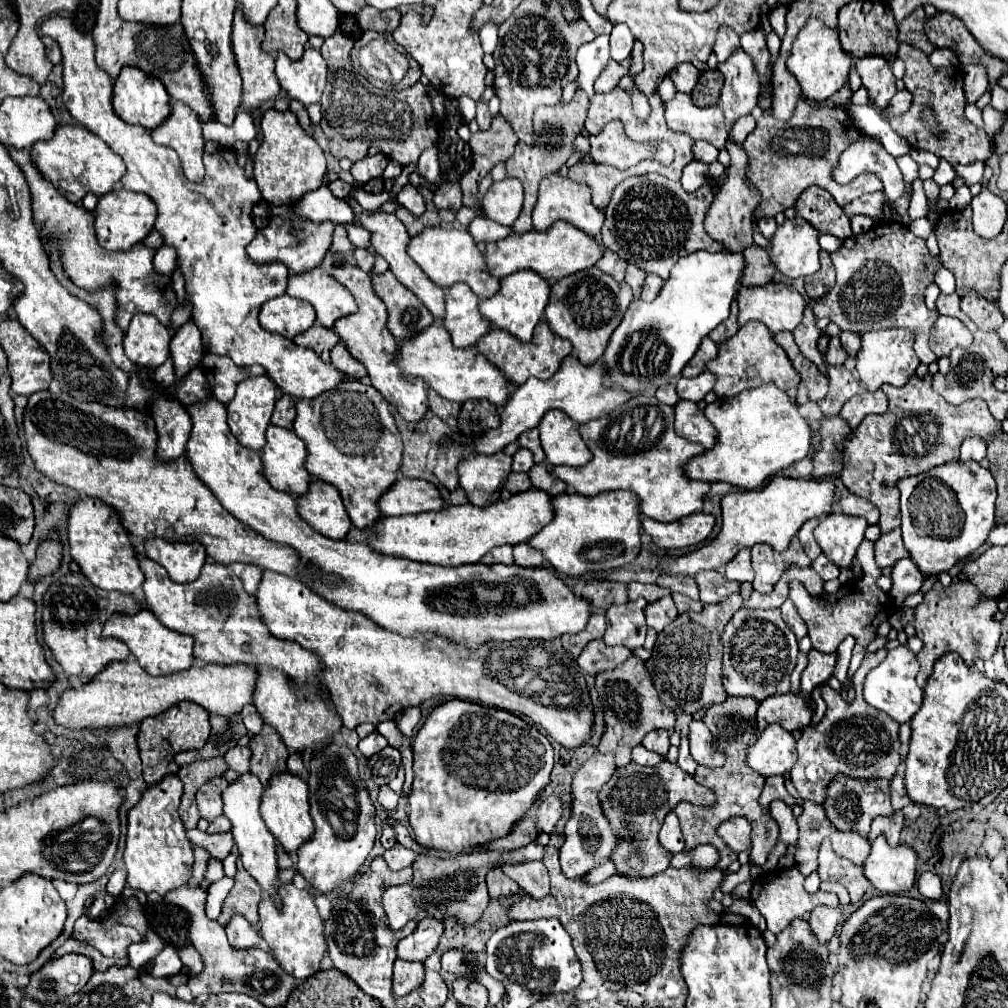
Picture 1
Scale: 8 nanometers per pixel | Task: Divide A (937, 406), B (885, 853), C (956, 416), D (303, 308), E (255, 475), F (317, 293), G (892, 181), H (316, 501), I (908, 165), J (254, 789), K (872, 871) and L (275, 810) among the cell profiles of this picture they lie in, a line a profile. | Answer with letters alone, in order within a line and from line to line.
A C
B K
D
E
F
G
H
I
J
L

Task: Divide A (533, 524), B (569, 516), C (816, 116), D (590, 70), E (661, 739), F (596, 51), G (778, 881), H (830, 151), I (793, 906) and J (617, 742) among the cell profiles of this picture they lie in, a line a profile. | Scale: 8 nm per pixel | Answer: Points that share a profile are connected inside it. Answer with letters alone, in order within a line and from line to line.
A
B
C H
D F
E
G I
J

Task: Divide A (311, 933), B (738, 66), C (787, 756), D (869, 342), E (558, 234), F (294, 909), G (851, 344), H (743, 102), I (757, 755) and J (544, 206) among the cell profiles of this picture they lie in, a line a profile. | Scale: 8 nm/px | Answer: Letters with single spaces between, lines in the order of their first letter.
A F
B H
C I
D
E
G
J

